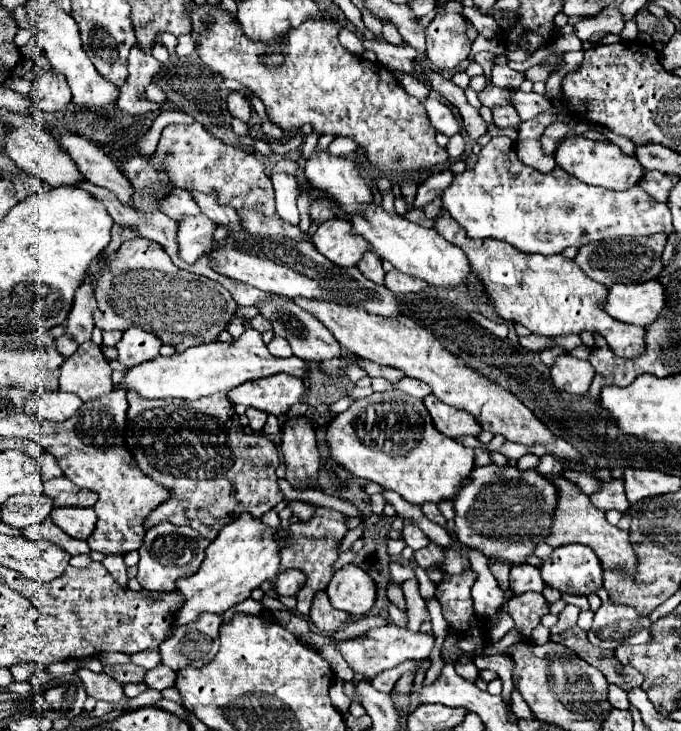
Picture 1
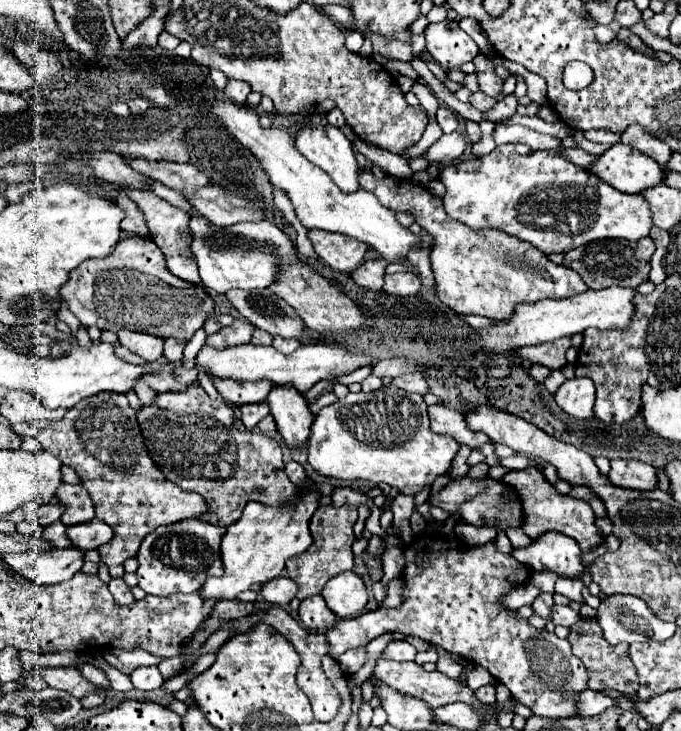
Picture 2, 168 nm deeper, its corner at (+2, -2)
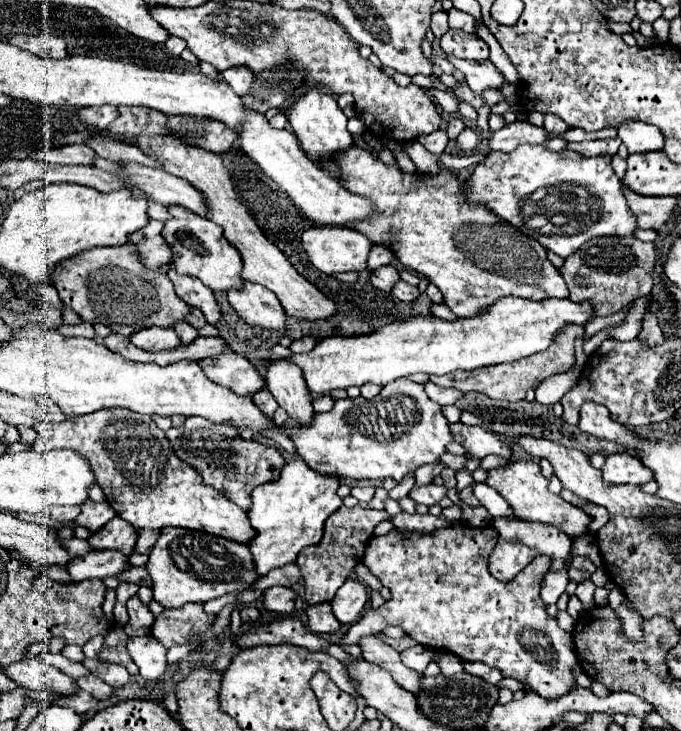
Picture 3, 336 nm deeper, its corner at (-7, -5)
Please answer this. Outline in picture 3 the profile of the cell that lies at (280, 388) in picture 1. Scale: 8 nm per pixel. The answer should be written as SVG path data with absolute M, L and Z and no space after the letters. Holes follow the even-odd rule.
M226 353L226 355L202 359L200 365L210 381L230 389L240 397L254 395L266 385L260 373L256 371L256 367L244 355L238 353Z

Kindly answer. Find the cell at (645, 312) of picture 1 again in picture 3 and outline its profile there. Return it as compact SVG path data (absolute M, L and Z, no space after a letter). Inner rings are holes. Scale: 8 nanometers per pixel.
M504 297L478 317L458 319L454 323L438 317L412 317L402 323L384 325L370 335L358 337L326 337L316 343L310 353L292 355L290 361L304 373L308 389L316 395L328 395L332 389L348 389L364 383L386 385L412 373L446 375L458 369L478 369L548 349L566 325L586 325L596 315L592 301L572 303L570 299L530 301L520 297Z

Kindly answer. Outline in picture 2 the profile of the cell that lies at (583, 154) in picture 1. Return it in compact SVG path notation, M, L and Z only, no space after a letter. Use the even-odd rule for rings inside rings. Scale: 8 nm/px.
M615 144L601 154L589 172L625 194L639 194L665 178L665 170L651 156L625 144Z

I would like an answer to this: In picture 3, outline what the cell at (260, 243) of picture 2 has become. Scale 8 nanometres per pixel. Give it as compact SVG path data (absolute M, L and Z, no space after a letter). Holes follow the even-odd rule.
M168 207L172 213L170 223L164 225L164 239L168 241L172 253L174 253L174 263L178 273L194 275L202 279L206 287L212 291L228 291L228 289L242 289L244 279L242 279L242 259L236 247L228 243L228 239L222 233L222 227L212 223L210 219L202 219L190 211L182 211L182 207Z

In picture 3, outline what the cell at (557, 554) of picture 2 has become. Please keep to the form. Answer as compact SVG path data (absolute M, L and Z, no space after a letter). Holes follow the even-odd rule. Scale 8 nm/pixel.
M496 517L494 527L500 537L494 549L494 557L490 557L490 573L500 581L508 581L516 573L520 573L538 555L546 555L550 559L562 559L562 561L568 561L572 555L574 541L564 531L558 531L558 527L542 525L542 523L526 523L516 517L514 519Z

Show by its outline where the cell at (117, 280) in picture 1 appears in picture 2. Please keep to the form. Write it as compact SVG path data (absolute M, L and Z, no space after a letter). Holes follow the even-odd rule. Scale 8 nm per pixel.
M141 236L123 238L107 258L89 258L81 262L69 274L59 294L85 328L97 326L109 332L147 332L159 338L177 338L179 342L189 342L195 330L199 330L213 312L211 296L201 286L191 286L173 276L157 244Z

